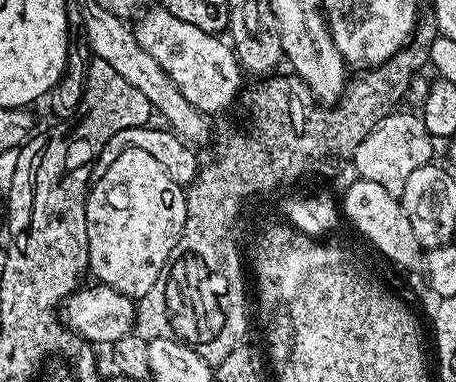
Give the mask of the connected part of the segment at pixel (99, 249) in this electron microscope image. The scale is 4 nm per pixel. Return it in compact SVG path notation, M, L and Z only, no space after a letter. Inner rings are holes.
M128 148L107 166L105 172L96 177L95 183L85 197L85 213L87 214L87 246L89 247L89 272L97 275L102 285L114 288L119 294L132 298L143 297L155 280L160 278L160 272L165 269L172 255L172 248L176 246L180 232L184 228L184 219L187 218L186 189L182 185L171 182L142 148Z

